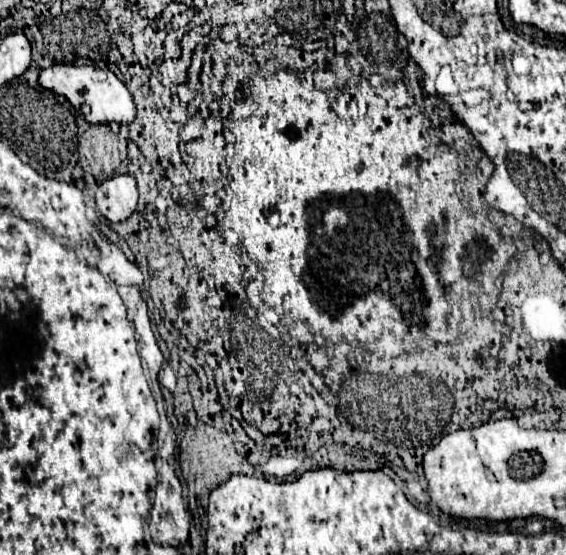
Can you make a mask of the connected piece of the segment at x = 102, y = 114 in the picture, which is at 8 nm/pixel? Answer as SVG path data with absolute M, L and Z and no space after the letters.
M55 64L51 68L41 70L39 84L43 88L49 88L57 94L63 94L75 110L85 108L85 120L91 124L107 124L107 122L119 122L129 124L135 118L135 102L129 92L129 88L107 68L95 68L95 66L67 66L67 64Z

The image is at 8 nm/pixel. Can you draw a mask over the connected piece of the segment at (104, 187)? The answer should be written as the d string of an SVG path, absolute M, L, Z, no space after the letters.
M119 174L97 188L97 208L109 222L127 220L137 206L137 184L131 174Z

